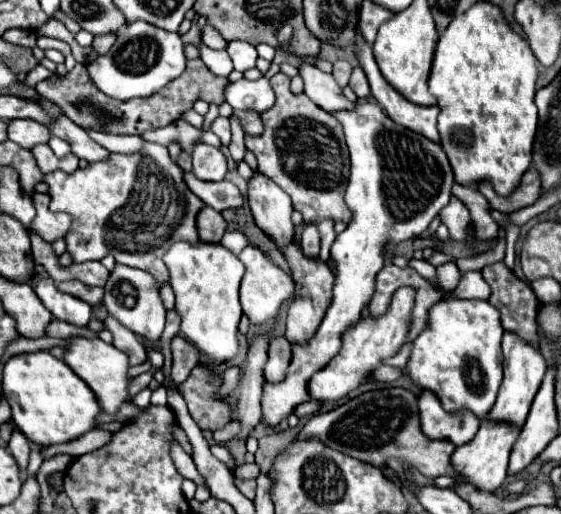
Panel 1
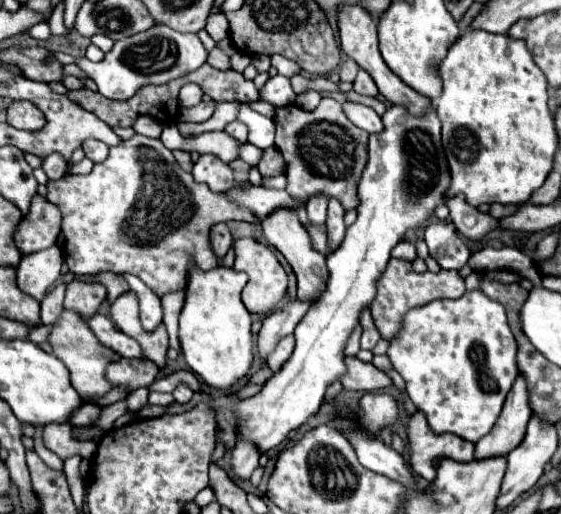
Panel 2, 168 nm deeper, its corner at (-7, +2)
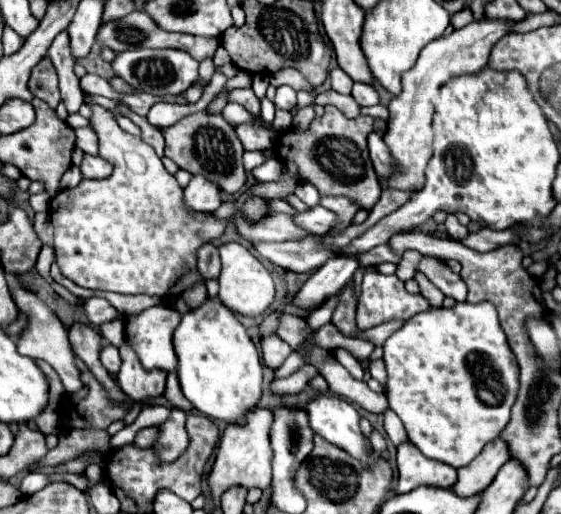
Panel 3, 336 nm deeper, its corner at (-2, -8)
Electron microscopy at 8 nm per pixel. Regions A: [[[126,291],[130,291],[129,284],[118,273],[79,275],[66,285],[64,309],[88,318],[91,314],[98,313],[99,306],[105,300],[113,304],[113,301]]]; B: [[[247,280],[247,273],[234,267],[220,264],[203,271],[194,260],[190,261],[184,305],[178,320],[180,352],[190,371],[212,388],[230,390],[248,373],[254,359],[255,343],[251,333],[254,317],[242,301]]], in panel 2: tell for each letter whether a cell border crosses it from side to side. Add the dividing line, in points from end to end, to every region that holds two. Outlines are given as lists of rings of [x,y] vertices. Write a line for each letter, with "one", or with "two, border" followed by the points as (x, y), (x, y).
A: two, border (76, 279), (100, 283), (106, 291), (107, 299)
B: one

